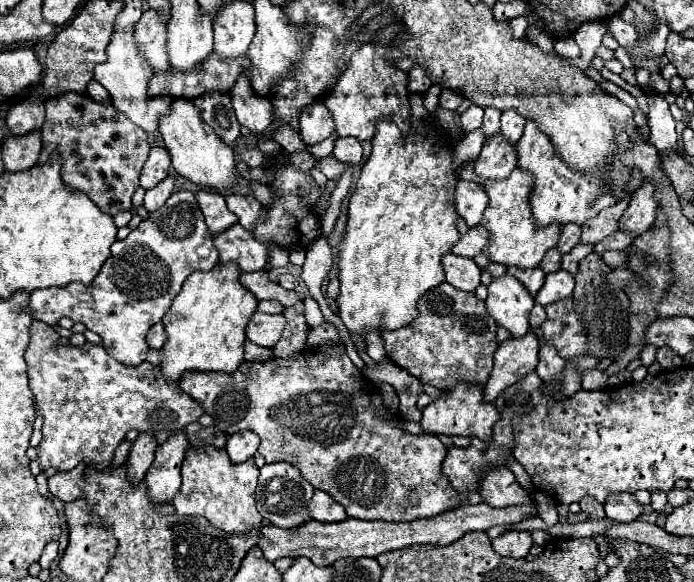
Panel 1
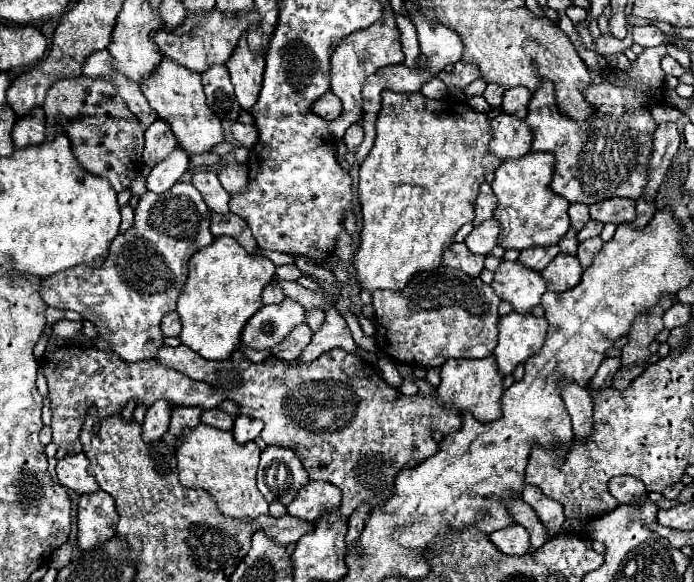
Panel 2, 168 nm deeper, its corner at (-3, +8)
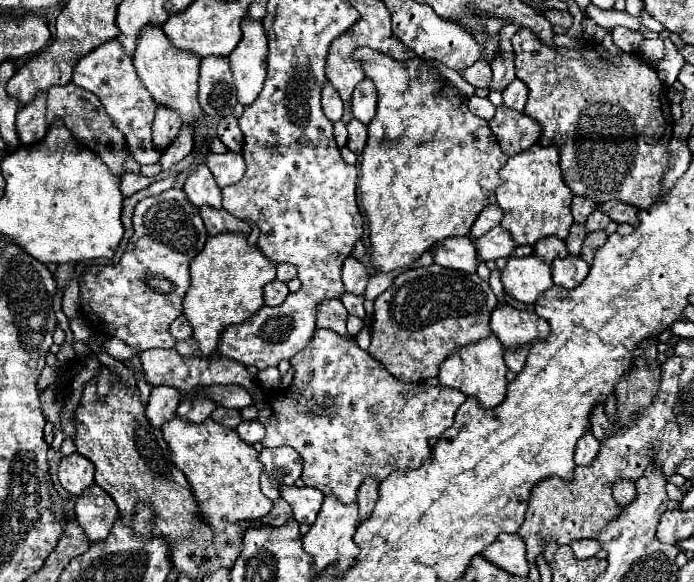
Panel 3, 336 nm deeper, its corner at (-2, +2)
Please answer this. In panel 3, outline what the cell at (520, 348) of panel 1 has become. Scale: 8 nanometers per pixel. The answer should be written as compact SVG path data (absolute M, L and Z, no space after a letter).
M499 305L497 311L491 313L491 331L503 343L503 347L511 351L547 339L551 327L535 313L517 311L509 305Z

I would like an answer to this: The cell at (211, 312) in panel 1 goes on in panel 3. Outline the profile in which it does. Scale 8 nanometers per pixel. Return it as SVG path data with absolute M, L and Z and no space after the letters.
M221 233L207 239L203 251L191 261L191 287L183 299L183 315L193 327L199 357L215 355L221 333L263 307L263 287L273 279L275 265L257 247L249 247L247 237Z

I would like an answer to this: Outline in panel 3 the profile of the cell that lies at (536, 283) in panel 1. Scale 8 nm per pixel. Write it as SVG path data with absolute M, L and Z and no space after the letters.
M547 237L535 243L533 247L533 255L537 255L539 259L543 259L545 263L551 263L555 257L567 257L569 251L565 247L565 243L557 237Z

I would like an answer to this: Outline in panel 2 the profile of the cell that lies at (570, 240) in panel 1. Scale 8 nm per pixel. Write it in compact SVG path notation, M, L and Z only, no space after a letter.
M572 203L570 209L568 209L568 215L570 215L572 227L574 227L576 231L580 231L580 229L586 225L586 221L590 219L590 215L588 215L588 205L584 205L584 203Z

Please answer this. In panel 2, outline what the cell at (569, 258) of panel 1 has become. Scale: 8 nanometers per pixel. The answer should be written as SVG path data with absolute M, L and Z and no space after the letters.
M590 219L586 225L584 225L584 229L578 233L578 241L586 241L586 239L590 239L590 237L596 237L596 235L600 235L600 231L602 231L602 223L600 221L594 221L594 219Z

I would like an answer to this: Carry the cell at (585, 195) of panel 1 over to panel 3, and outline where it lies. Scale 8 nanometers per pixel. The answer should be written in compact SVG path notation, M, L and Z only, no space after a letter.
M519 29L513 39L513 51L515 51L515 67L517 67L517 77L529 87L529 101L527 101L527 107L525 107L525 113L529 117L533 117L539 125L541 125L541 139L539 143L543 147L547 145L555 145L559 147L559 165L561 165L561 171L563 171L563 181L569 185L569 189L573 191L573 195L579 195L579 197L585 197L585 199L593 199L595 203L605 203L605 201L611 201L611 199L617 199L617 201L623 201L623 203L629 203L633 207L639 207L639 209L647 209L651 207L657 199L659 199L659 191L661 191L661 179L663 179L663 173L669 165L669 139L671 139L671 129L669 129L669 103L665 103L667 98L668 88L665 83L659 79L657 75L657 69L655 67L649 67L645 65L639 57L631 55L631 53L623 53L623 55L609 55L601 45L595 45L595 49L567 49L567 47L557 47L557 49L551 49L551 47L545 47L529 29Z

